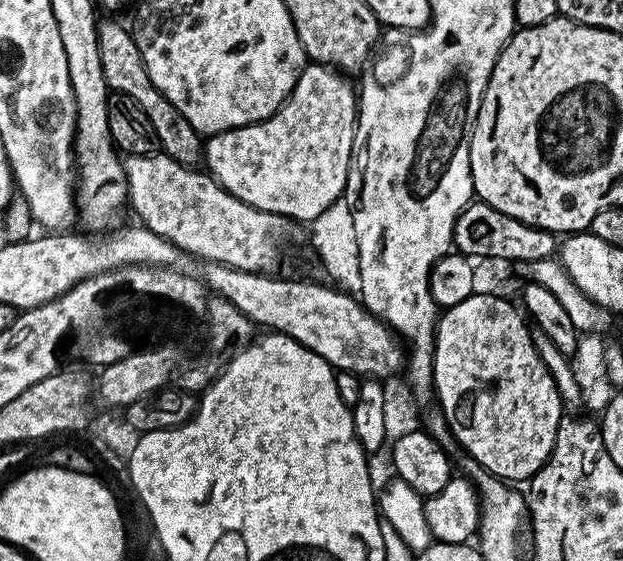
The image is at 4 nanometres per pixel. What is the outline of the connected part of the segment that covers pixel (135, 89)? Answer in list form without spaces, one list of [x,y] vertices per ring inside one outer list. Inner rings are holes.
[[[104,19],[97,23],[96,29],[98,30],[98,54],[102,57],[102,74],[106,74],[109,89],[134,98],[134,102],[142,106],[146,118],[150,118],[150,123],[158,133],[161,153],[180,164],[199,165],[204,155],[201,133],[196,132],[194,126],[190,126],[190,122],[186,122],[186,118],[182,118],[182,114],[178,114],[174,105],[160,93],[158,86],[150,82],[150,74],[146,74],[142,54],[134,42],[131,31],[125,25],[123,28],[116,20]]]

